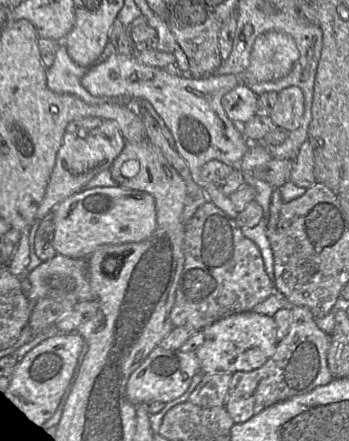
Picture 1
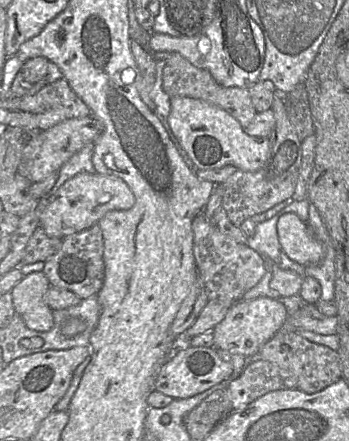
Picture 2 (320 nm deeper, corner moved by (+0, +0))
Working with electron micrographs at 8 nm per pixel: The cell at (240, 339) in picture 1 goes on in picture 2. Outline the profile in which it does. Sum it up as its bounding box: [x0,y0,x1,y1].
[212,297,287,358]

